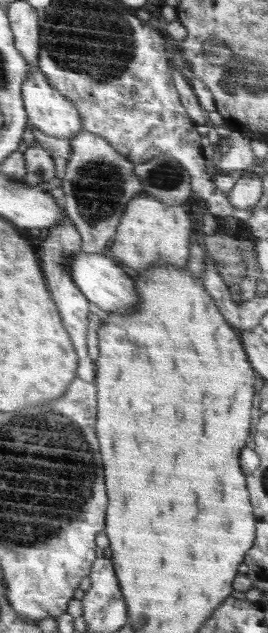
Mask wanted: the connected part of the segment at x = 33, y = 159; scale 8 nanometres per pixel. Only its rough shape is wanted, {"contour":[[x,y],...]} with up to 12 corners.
{"contour":[[36,141],[25,155],[29,175],[25,182],[42,186],[57,177],[57,162]]}

